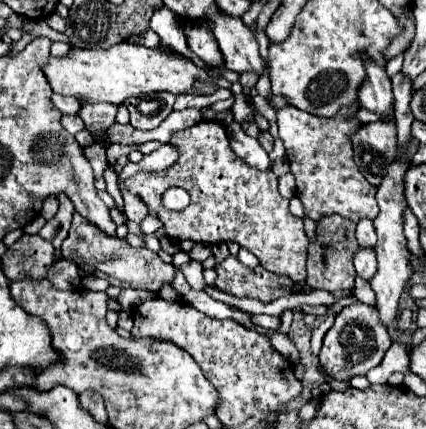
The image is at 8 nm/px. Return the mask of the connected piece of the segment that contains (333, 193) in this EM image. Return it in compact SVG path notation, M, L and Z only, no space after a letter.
M359 104L343 106L339 114L329 120L307 114L303 110L295 110L293 106L277 110L279 138L283 140L287 152L285 158L297 182L297 198L305 206L305 216L315 222L331 214L339 214L353 222L359 222L363 218L373 220L379 214L379 206L375 200L377 188L363 178L363 174L353 162L351 136L361 126L355 116L357 110Z

